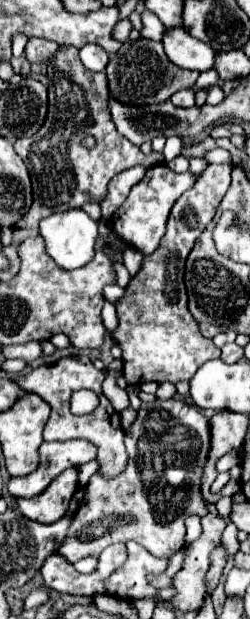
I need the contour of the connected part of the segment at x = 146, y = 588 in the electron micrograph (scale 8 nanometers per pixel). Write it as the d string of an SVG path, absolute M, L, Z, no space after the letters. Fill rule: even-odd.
M126 542L128 560L106 580L106 594L120 600L136 600L154 596L158 590L146 580L146 574L160 574L166 570L168 560L152 556L138 542Z

